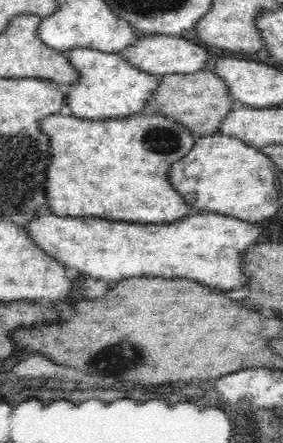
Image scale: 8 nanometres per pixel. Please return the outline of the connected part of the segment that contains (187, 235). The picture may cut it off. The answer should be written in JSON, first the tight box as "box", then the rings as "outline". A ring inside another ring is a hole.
{"box":[27,211,265,289],"outline":[[[43,211],[33,216],[29,221],[27,231],[29,237],[55,261],[63,263],[65,267],[73,267],[85,275],[91,275],[93,279],[103,279],[107,283],[117,283],[121,279],[131,277],[185,277],[193,279],[197,283],[203,283],[207,287],[219,287],[219,289],[235,289],[243,287],[247,283],[245,275],[241,273],[241,253],[257,243],[265,231],[262,223],[249,223],[239,219],[230,218],[213,212],[196,211],[175,223],[117,223],[107,221],[97,216],[93,217],[65,217]]]}

